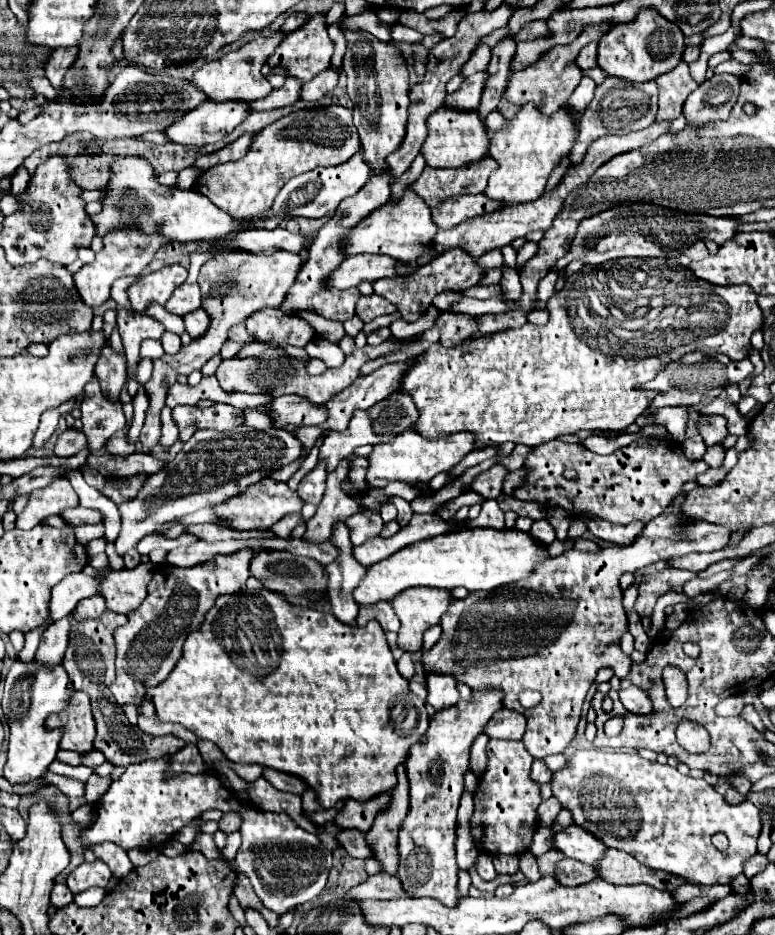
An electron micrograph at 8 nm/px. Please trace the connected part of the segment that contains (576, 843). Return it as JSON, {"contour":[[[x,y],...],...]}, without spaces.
{"contour":[[[569,826],[555,838],[557,848],[573,860],[585,862],[585,864],[597,864],[605,856],[605,842],[601,838],[593,838],[589,830],[581,830],[581,826]]]}

